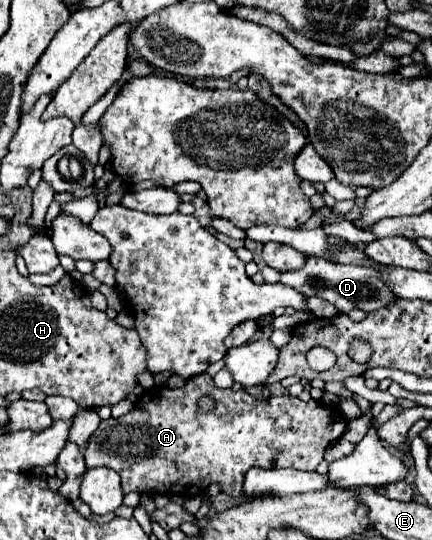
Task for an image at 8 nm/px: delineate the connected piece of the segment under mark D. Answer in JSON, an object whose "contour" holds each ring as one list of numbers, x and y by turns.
{"contour":[[307,257,305,267,297,269,297,271,281,273,281,283,297,289,299,293,303,293,307,297,315,295,315,297,327,299,329,303,333,303,339,309,339,313,349,313,353,309,373,311,381,305,389,305,389,301,395,299,389,293,389,289,385,289,385,285,381,285,381,277,377,277,377,273,373,273,373,269,361,269,361,265,339,265,339,263,325,261,321,257]]}

